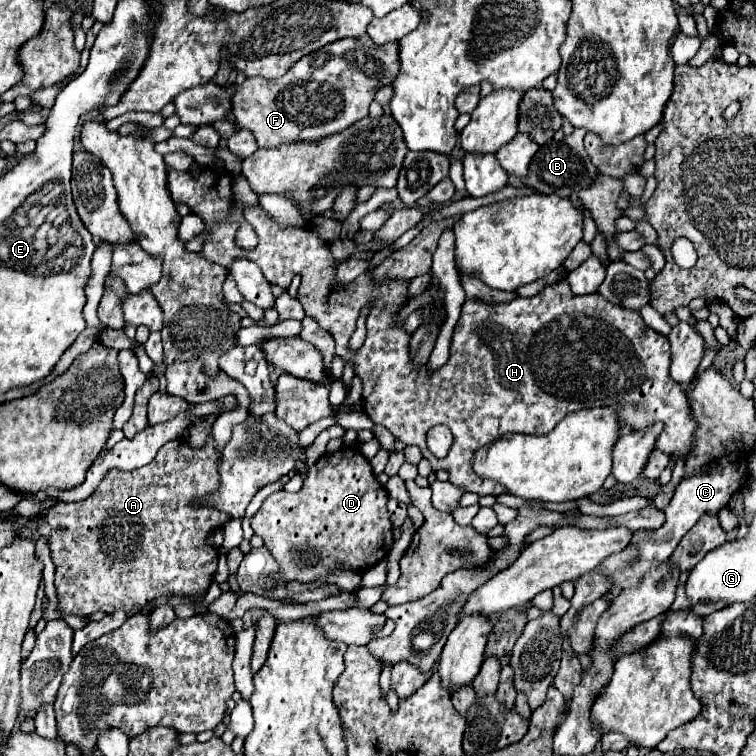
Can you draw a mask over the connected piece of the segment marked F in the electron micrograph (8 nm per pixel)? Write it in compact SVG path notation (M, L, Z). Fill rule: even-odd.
M367 34L361 38L343 38L303 56L285 76L277 80L255 76L237 84L233 114L241 128L255 134L261 148L301 140L317 142L365 118L377 88L391 86L397 72L397 44L389 42L385 46L377 46Z

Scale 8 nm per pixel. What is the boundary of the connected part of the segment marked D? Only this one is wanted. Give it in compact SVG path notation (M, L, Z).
M343 448L319 456L297 494L285 490L271 494L251 518L251 528L265 540L287 582L315 582L335 568L365 572L387 558L395 542L385 486L377 482L369 460L359 450Z

